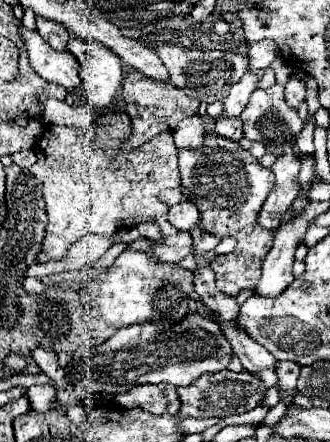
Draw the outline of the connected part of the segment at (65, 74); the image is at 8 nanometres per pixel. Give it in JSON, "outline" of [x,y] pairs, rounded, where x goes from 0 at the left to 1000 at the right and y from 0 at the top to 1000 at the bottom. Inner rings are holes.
{"outline":[[[61,63],[73,100],[85,109],[85,131],[97,154],[145,186],[164,186],[200,204],[230,204],[242,195],[236,172],[236,145],[230,131],[212,118],[170,118],[133,86],[115,81],[115,72],[97,72],[85,63]]]}

